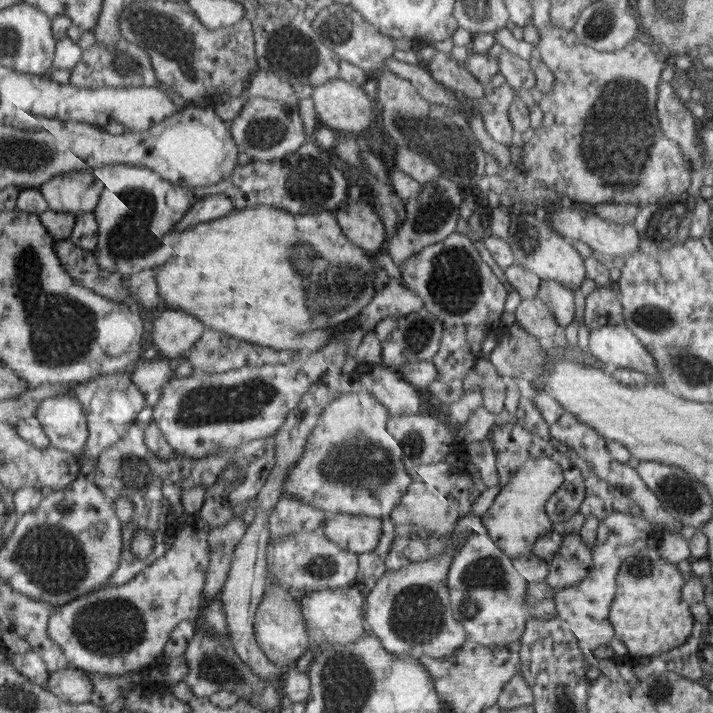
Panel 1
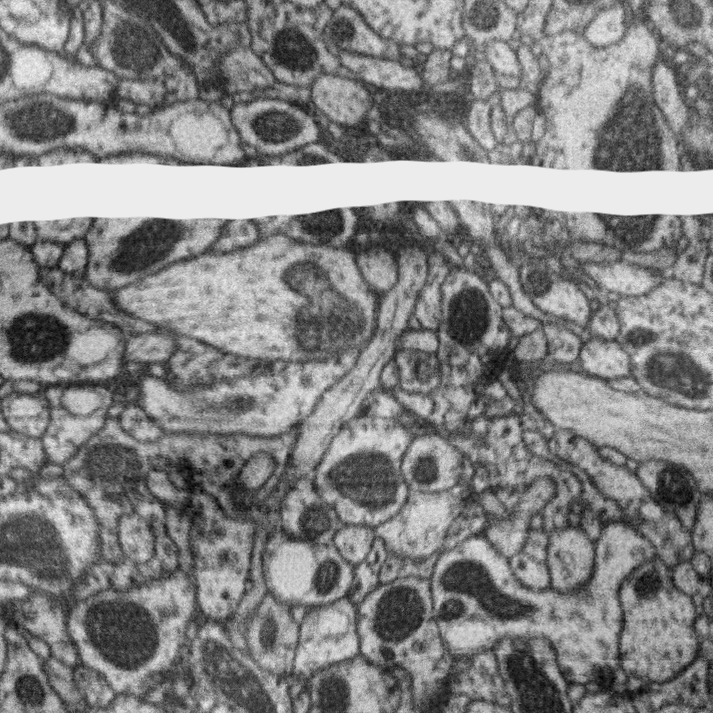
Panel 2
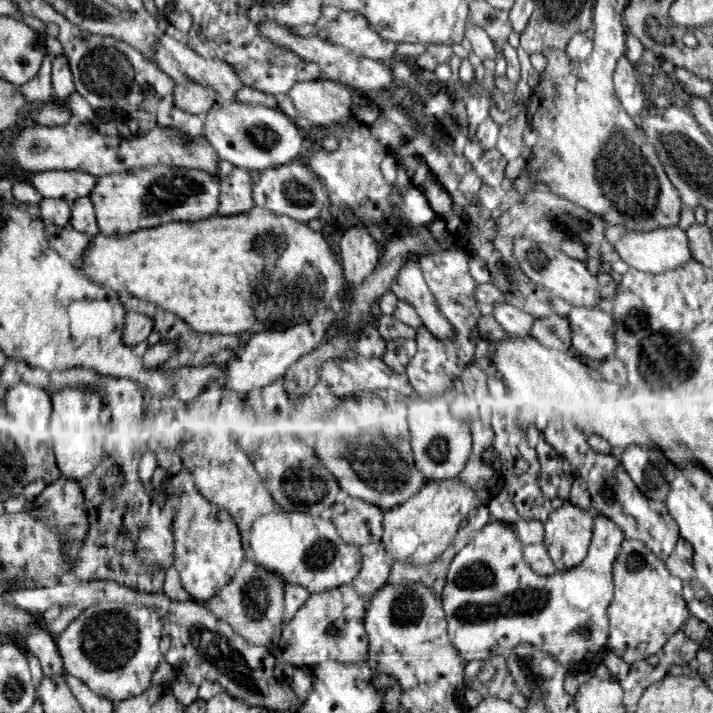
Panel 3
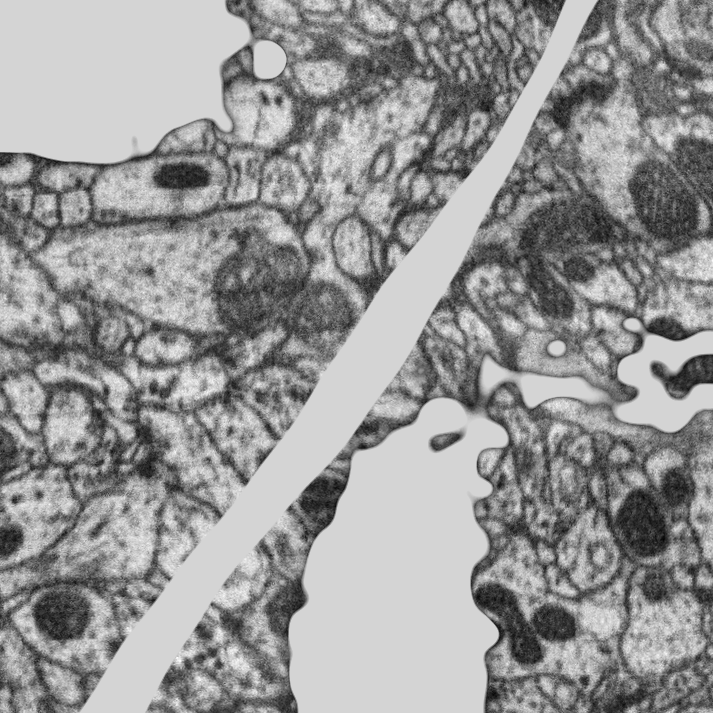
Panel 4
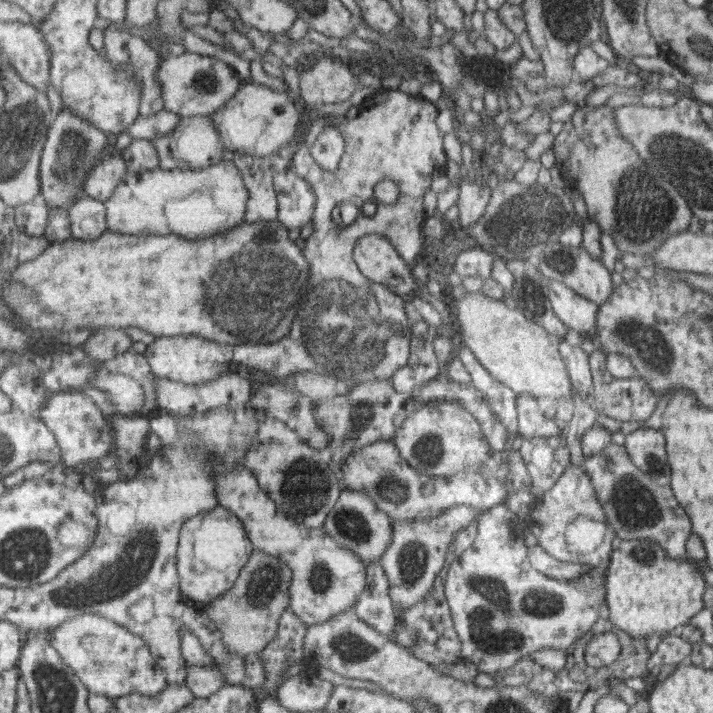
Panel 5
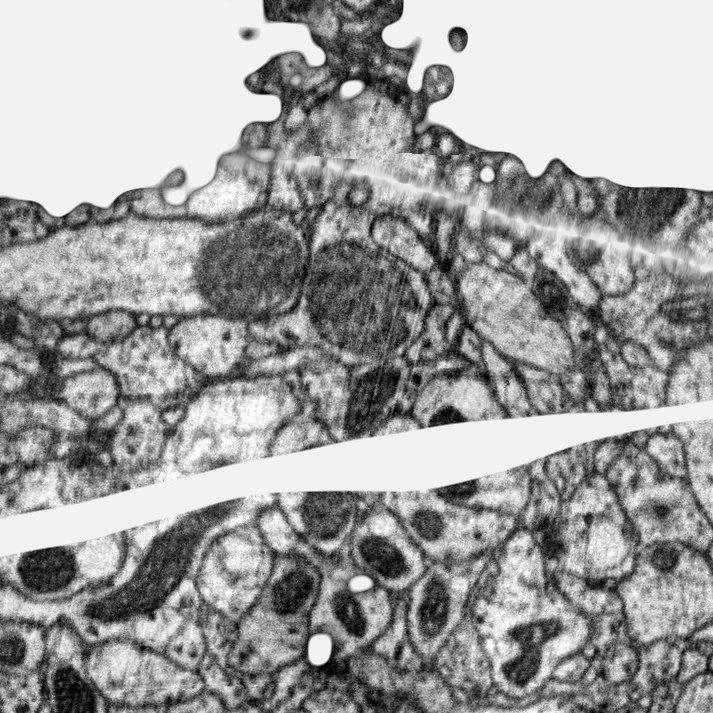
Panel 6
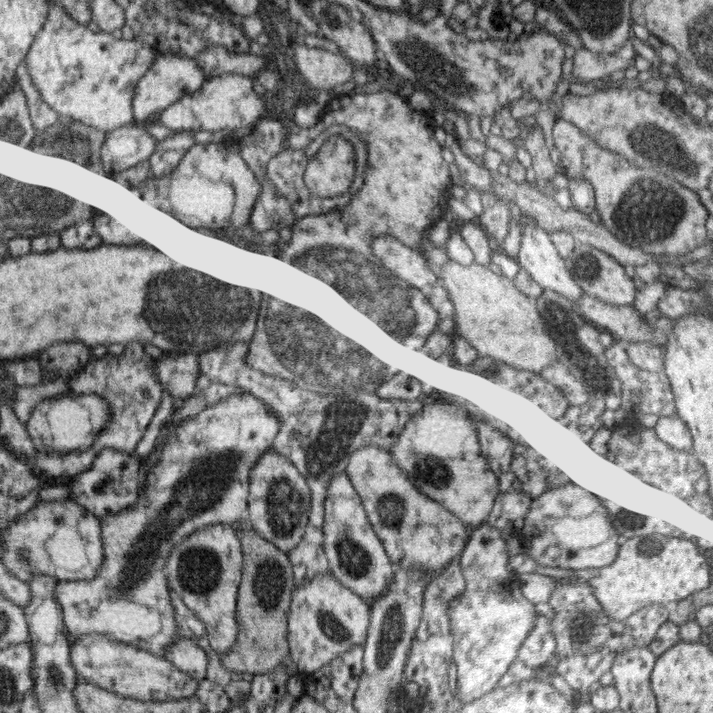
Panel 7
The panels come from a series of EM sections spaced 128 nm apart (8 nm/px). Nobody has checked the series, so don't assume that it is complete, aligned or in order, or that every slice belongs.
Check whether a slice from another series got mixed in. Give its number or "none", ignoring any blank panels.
none

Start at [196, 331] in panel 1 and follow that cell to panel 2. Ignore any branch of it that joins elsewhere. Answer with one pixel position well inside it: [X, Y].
[152, 349]

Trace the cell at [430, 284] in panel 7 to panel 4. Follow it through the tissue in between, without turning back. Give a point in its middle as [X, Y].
[352, 244]

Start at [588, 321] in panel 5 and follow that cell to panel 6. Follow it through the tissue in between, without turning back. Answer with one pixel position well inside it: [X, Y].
[548, 250]

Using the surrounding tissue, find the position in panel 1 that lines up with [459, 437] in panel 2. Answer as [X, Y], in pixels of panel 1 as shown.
[451, 409]

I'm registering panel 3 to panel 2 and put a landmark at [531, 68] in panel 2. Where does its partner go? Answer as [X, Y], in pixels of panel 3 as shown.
[523, 74]

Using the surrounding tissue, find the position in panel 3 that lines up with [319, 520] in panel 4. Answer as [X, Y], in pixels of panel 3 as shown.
[295, 493]

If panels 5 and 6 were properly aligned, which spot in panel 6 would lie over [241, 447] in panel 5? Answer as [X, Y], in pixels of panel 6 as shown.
[259, 429]

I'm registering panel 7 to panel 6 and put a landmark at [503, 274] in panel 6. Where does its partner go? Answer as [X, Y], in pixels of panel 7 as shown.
[506, 289]

